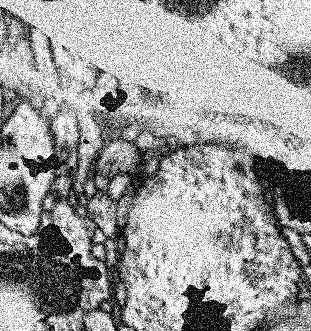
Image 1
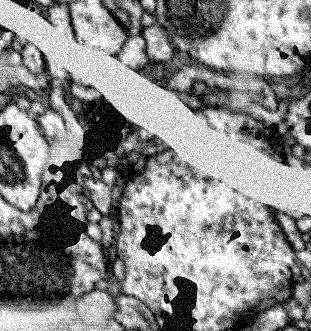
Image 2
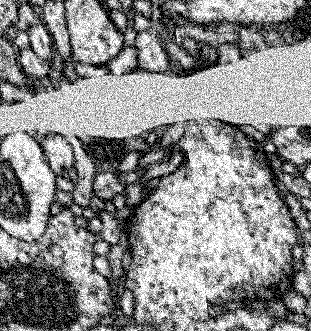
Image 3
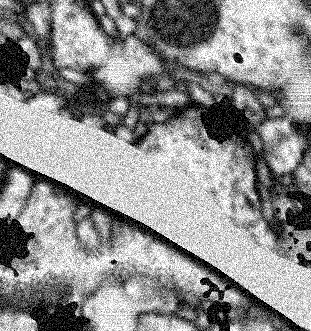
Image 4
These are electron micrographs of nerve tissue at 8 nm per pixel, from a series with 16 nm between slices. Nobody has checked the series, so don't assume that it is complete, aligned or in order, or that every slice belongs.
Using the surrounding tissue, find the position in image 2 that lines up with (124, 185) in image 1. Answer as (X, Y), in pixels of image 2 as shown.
(115, 177)

